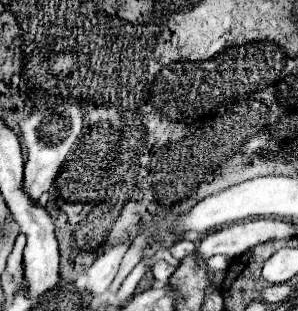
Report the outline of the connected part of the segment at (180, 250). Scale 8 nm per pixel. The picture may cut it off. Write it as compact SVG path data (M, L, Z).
M178 241L178 243L174 243L172 245L172 255L178 259L178 261L182 261L184 257L188 257L188 255L194 255L194 251L196 251L196 243L192 243L192 241Z

